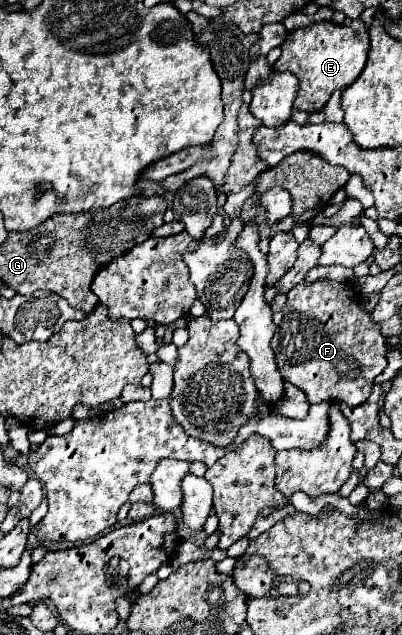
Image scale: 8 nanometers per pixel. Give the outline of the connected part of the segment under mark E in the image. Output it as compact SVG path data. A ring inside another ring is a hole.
M354 19L348 27L334 21L318 21L312 27L290 31L280 49L282 55L274 63L274 73L294 73L300 81L294 109L314 113L326 105L336 89L344 89L352 81L356 81L356 77L364 69L368 55L368 29L360 19Z

